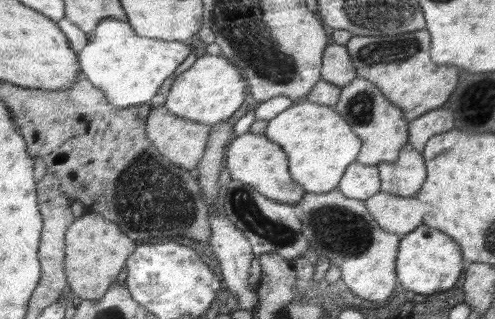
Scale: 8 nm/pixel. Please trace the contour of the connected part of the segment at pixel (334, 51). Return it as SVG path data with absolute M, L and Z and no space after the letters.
M335 43L325 50L321 62L321 80L343 87L356 76L354 63L345 45Z

